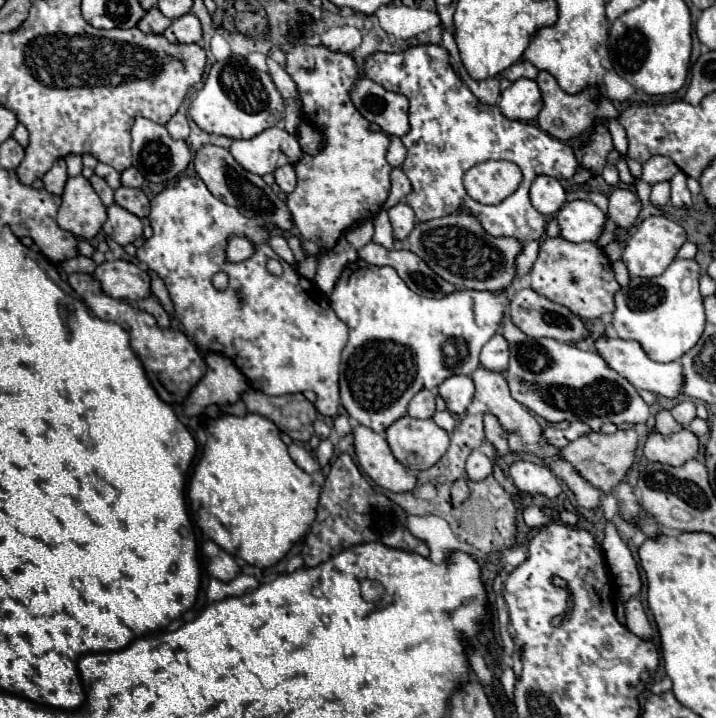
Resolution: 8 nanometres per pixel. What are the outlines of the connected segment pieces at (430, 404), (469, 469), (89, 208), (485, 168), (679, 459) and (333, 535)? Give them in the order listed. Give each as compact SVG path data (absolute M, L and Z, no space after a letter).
M424 389L424 391L418 391L410 405L408 405L408 415L414 417L414 419L430 419L432 415L436 413L436 405L434 405L434 393Z
M474 451L466 461L466 473L468 473L468 479L472 479L472 481L486 479L492 473L492 469L494 469L492 461L480 451Z
M82 175L68 179L62 195L62 205L56 215L60 229L70 231L74 237L92 239L106 219L106 207L92 191L92 185Z
M488 161L466 171L466 193L484 205L498 205L522 183L522 171L510 161Z
M682 429L672 435L662 435L654 431L646 439L644 455L648 461L658 461L664 465L680 465L698 455L698 437L688 429Z
M340 455L332 463L330 473L324 481L318 515L302 547L304 563L306 567L316 567L328 561L330 557L338 555L342 549L354 547L358 543L368 543L368 541L384 543L396 549L416 551L428 557L428 547L424 547L424 543L416 543L416 537L406 529L404 519L406 519L406 513L386 495L374 491L348 455Z

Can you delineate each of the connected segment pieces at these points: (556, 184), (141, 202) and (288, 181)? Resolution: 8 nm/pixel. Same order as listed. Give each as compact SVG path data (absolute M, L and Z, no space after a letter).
M540 175L530 187L530 199L538 213L552 217L566 203L566 189L558 179L548 179Z
M120 187L120 189L114 191L114 197L116 197L116 205L120 205L126 211L134 213L136 217L140 217L140 219L148 217L148 213L150 213L150 201L148 201L148 197L144 195L142 189Z
M292 163L278 167L276 173L274 173L274 177L276 177L276 183L280 185L280 189L284 193L292 193L294 191L294 187L296 187L296 171L294 171Z

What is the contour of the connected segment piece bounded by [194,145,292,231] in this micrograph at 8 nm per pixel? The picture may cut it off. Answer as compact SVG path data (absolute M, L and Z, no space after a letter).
M216 145L202 147L194 157L194 167L196 167L198 177L206 183L206 187L210 189L210 193L214 197L218 197L220 201L236 207L248 219L254 219L260 225L270 225L272 223L274 227L278 227L282 231L292 229L292 215L290 215L286 203L272 191L272 187L268 187L264 183L262 177L244 171L244 167L240 167L236 163L236 159L232 159L228 149L216 147Z

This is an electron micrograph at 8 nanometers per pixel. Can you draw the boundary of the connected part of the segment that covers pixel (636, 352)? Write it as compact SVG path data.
M598 339L596 341L596 349L598 353L606 359L606 363L618 371L622 377L626 377L636 389L644 389L650 391L658 397L666 397L666 399L676 399L678 395L682 395L682 385L684 385L684 375L682 375L682 365L680 361L672 361L672 363L656 363L652 361L642 347L636 341L624 341L624 339Z

